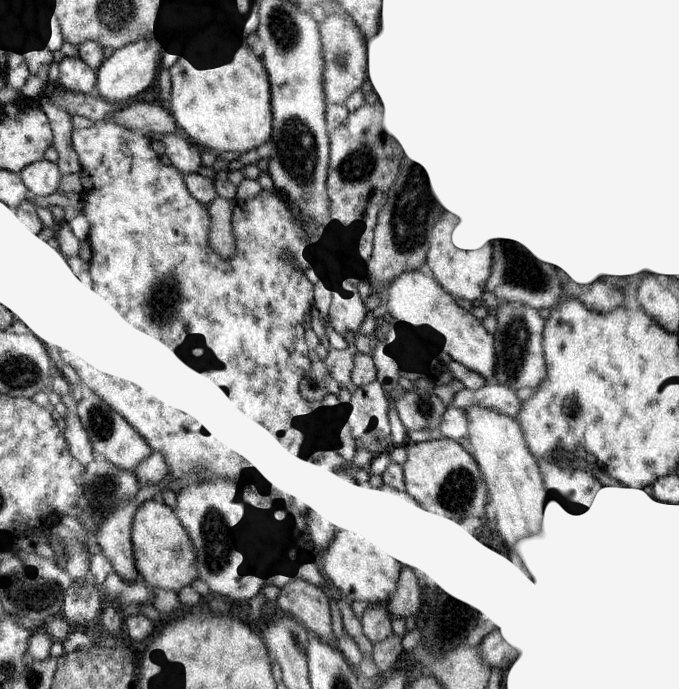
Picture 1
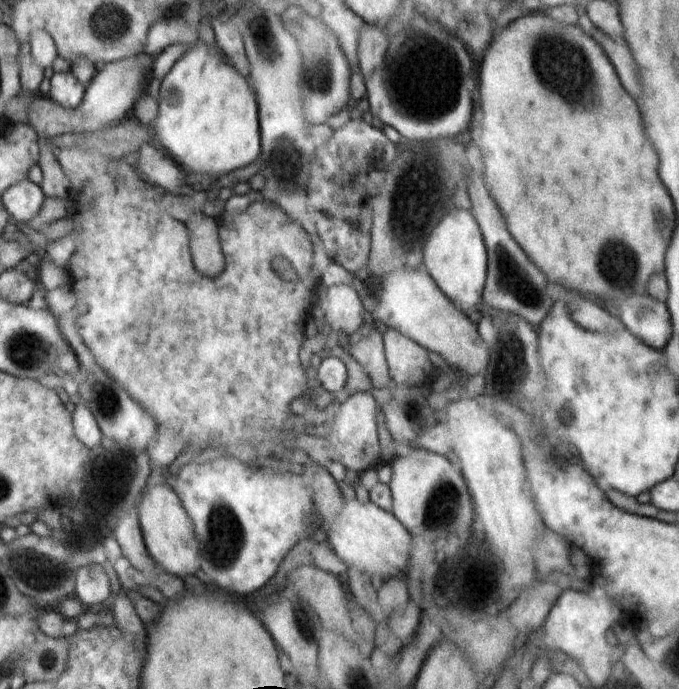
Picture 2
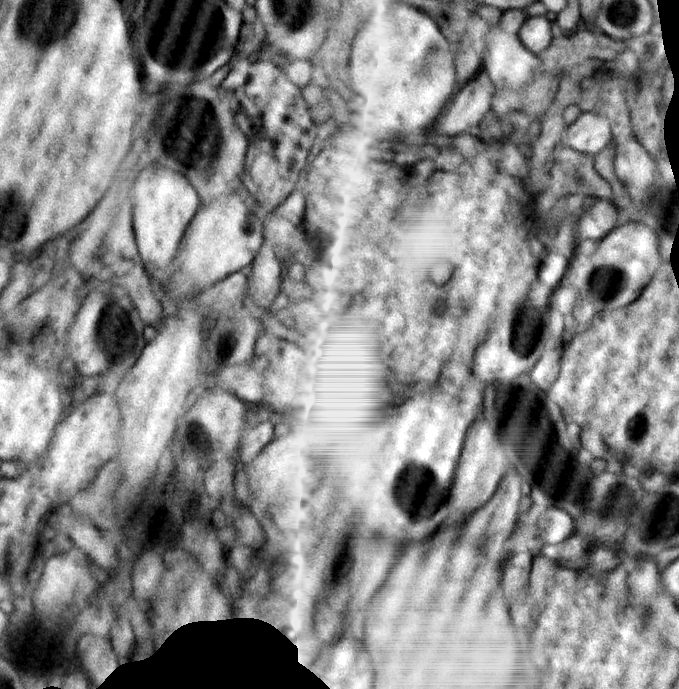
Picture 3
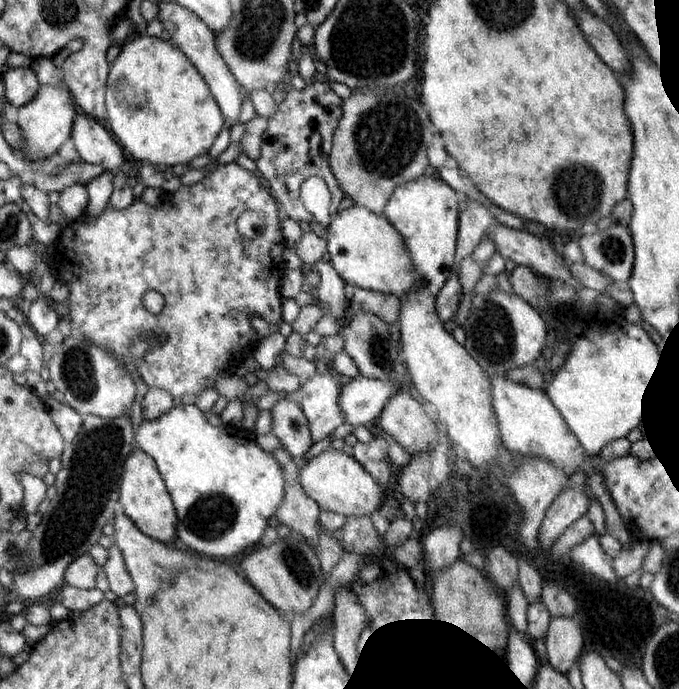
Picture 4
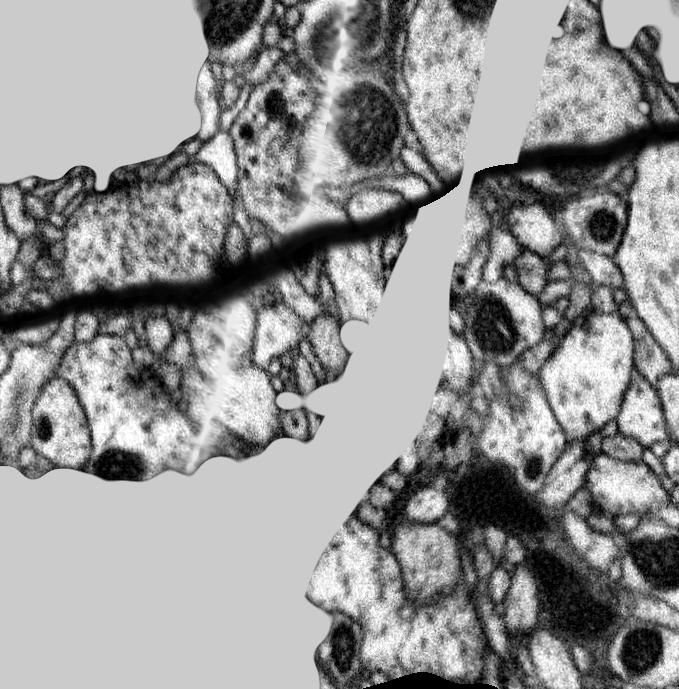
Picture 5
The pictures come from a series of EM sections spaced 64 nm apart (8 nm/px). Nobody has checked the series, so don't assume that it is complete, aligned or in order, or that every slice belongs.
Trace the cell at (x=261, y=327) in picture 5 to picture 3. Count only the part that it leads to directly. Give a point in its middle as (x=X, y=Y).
(x=247, y=384)

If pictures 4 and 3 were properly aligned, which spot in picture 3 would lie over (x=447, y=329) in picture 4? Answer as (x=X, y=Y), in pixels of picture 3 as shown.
(x=159, y=325)

